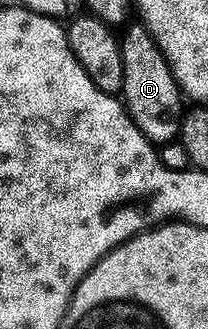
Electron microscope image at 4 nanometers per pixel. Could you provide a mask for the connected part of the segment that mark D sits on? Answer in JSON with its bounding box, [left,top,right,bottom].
[120,23,186,147]

